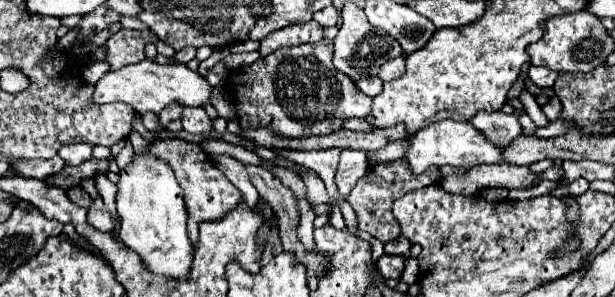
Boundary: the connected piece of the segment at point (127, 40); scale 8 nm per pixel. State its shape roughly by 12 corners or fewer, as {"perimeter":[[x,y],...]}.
{"perimeter":[[121,28],[105,44],[111,70],[137,64],[151,30]]}

